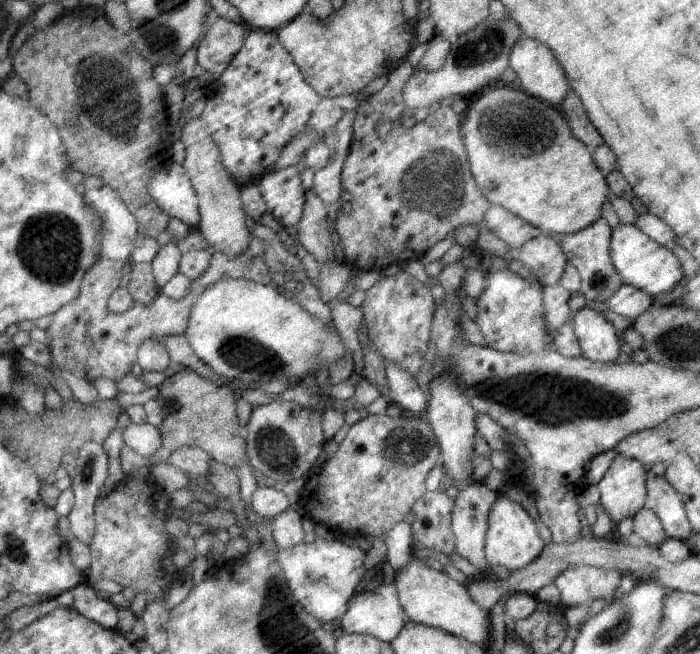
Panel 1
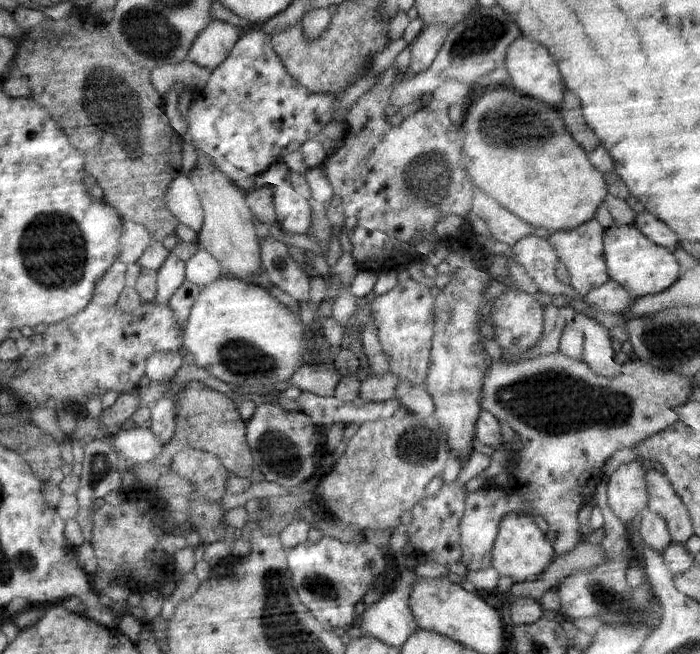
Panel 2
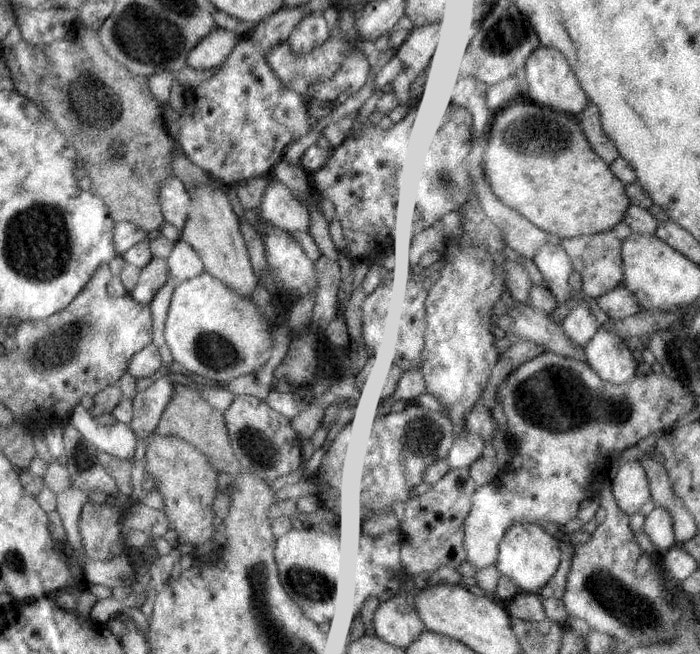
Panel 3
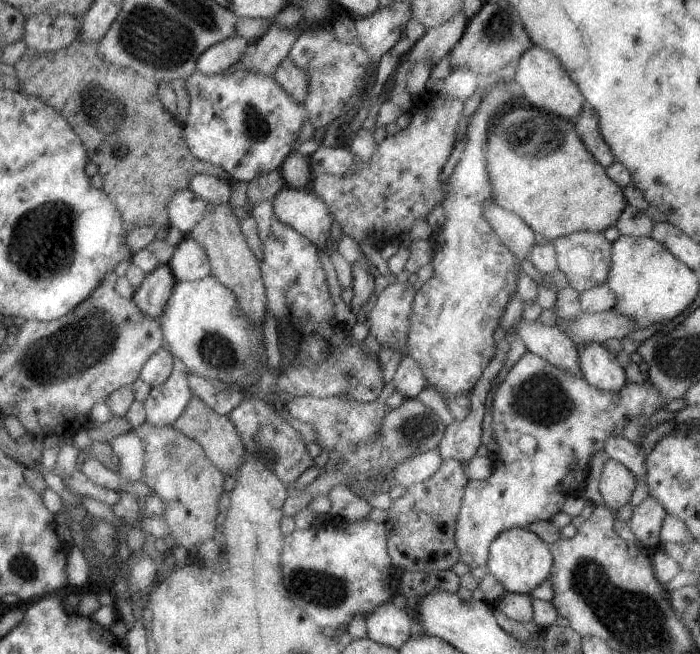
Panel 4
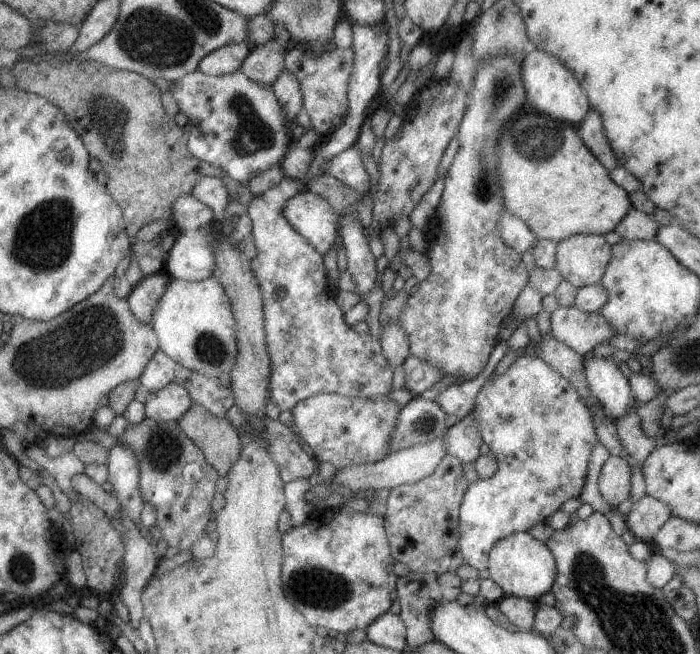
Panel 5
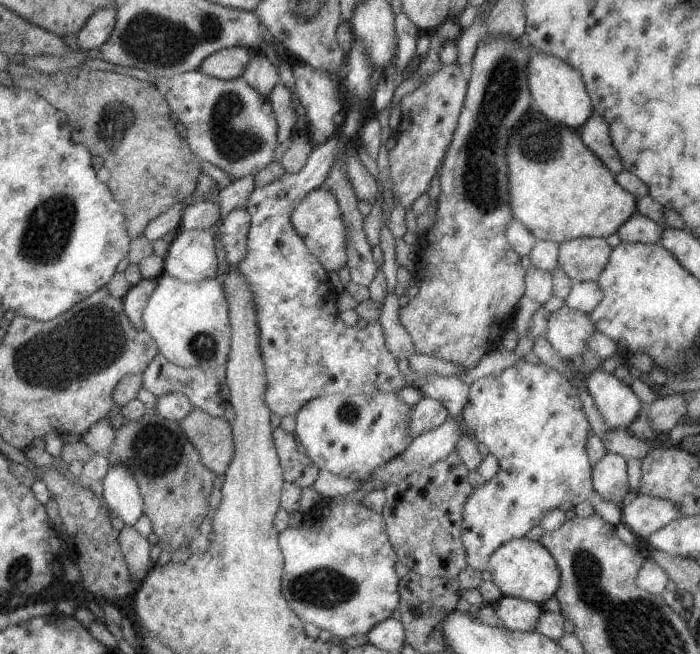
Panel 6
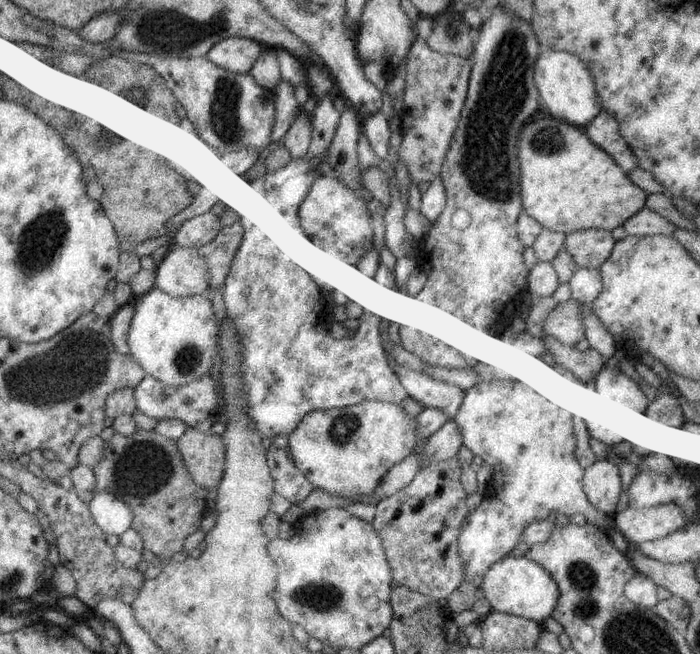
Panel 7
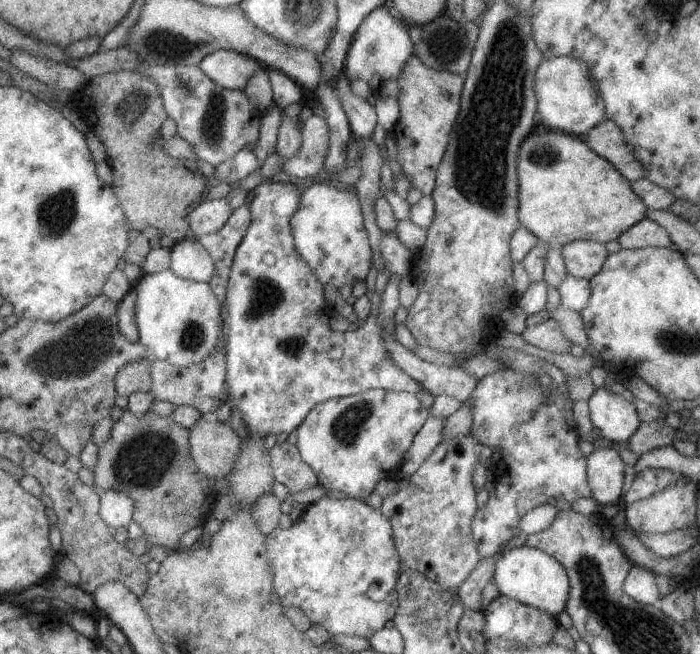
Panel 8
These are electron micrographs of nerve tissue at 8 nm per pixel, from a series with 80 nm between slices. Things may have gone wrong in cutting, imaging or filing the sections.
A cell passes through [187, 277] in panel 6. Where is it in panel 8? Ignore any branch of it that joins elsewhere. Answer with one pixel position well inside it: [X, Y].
[188, 260]

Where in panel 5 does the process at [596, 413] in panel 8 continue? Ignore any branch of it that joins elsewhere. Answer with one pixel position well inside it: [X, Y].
[607, 383]

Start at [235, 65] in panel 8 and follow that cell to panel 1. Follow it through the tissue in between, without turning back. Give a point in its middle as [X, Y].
[223, 38]

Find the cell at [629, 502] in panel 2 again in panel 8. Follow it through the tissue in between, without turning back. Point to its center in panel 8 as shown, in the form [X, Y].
[604, 467]

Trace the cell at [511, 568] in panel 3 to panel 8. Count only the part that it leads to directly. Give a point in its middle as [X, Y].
[529, 576]

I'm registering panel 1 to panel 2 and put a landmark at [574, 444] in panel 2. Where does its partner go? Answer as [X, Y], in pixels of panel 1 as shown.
[567, 440]

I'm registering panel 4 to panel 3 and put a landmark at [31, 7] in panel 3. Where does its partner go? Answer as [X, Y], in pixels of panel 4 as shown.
[39, 9]

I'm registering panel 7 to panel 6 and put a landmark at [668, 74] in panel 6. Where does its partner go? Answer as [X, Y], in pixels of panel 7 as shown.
[670, 71]

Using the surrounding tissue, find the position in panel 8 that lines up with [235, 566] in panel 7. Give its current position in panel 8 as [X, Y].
[239, 558]

